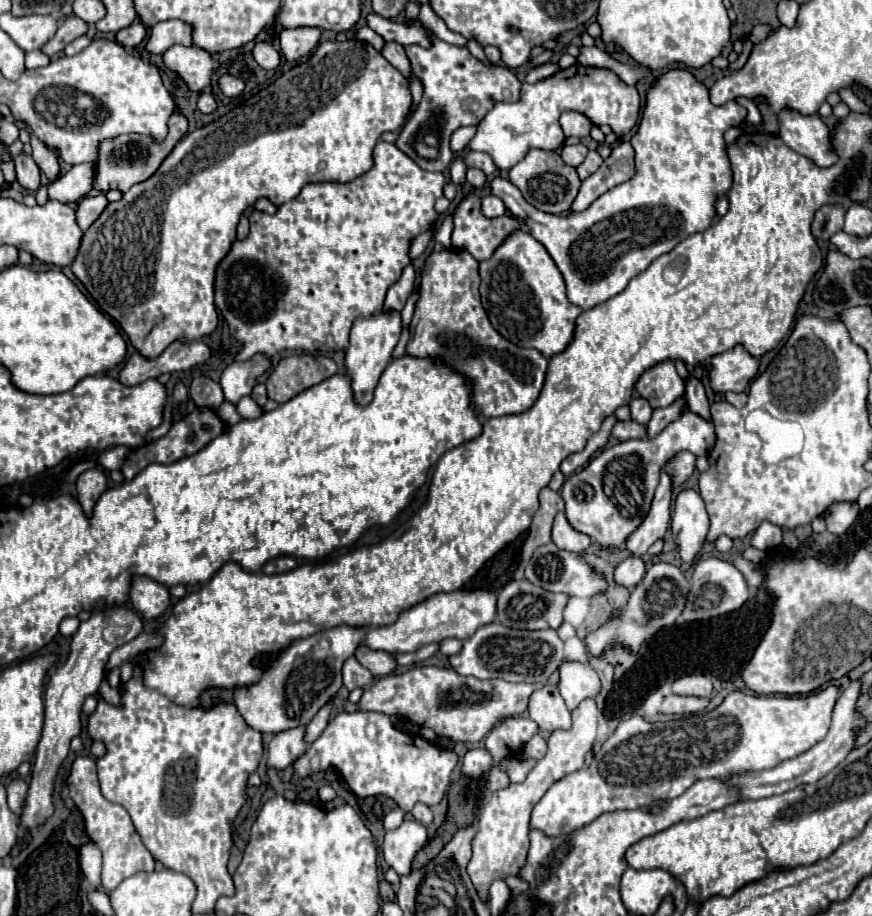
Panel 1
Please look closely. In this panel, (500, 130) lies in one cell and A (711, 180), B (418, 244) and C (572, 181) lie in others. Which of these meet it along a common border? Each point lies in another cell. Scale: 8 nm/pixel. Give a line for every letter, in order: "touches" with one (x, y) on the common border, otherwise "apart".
A: touches (635, 125)
B: apart
C: touches (531, 149)

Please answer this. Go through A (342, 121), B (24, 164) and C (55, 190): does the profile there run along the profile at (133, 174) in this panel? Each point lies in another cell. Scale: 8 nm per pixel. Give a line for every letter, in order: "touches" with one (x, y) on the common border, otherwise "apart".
A: touches (158, 168)
B: apart
C: touches (93, 174)

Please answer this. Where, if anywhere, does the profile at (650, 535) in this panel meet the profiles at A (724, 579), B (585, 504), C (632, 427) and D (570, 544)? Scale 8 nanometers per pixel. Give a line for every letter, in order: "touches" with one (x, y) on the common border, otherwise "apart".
A: apart
B: touches (648, 510)
C: apart
D: apart

